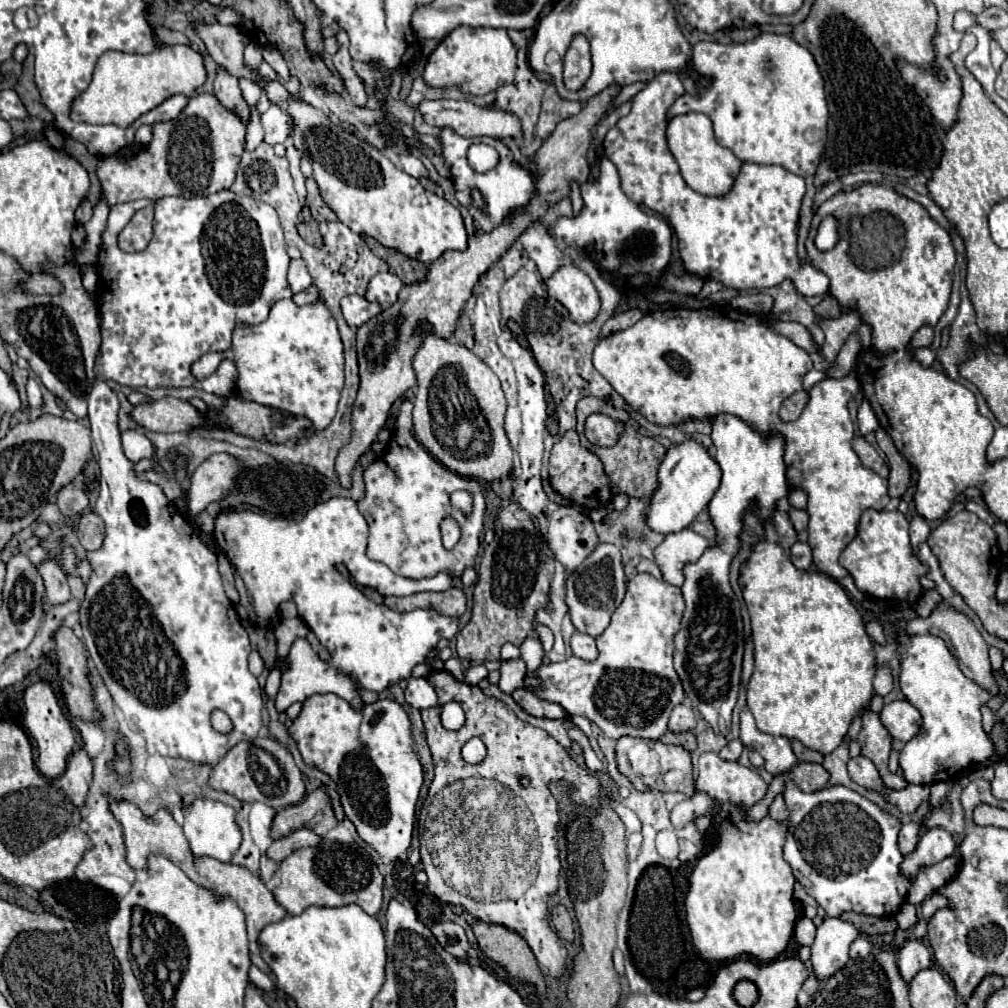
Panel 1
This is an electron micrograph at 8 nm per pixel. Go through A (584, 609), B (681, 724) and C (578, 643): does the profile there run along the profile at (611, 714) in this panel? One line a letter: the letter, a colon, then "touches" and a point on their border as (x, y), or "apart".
A: touches (615, 610)
B: touches (671, 713)
C: touches (583, 658)

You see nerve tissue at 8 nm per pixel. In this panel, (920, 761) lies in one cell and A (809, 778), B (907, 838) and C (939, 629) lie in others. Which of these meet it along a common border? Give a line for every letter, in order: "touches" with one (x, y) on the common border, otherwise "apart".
A: apart
B: apart
C: touches (955, 659)

